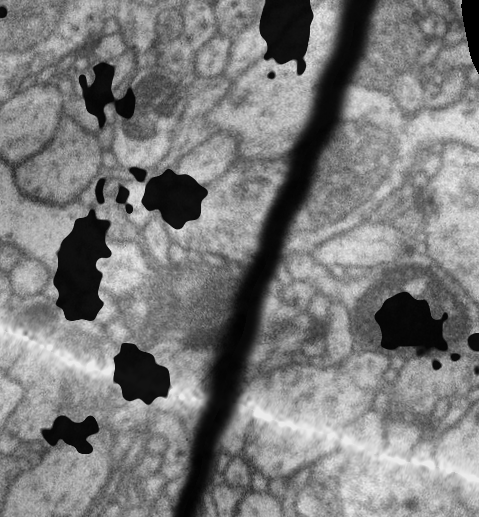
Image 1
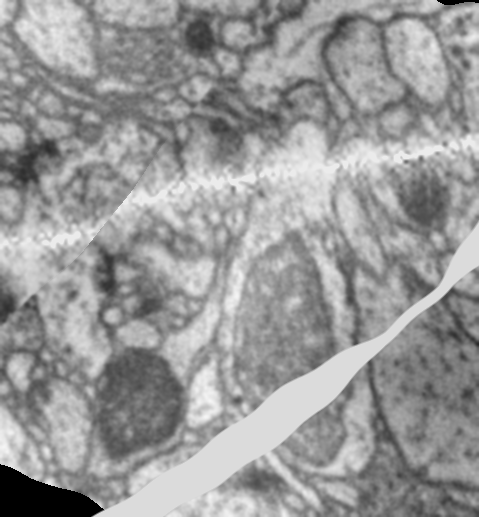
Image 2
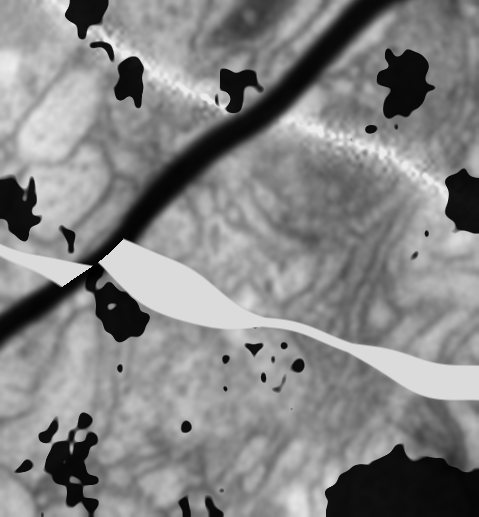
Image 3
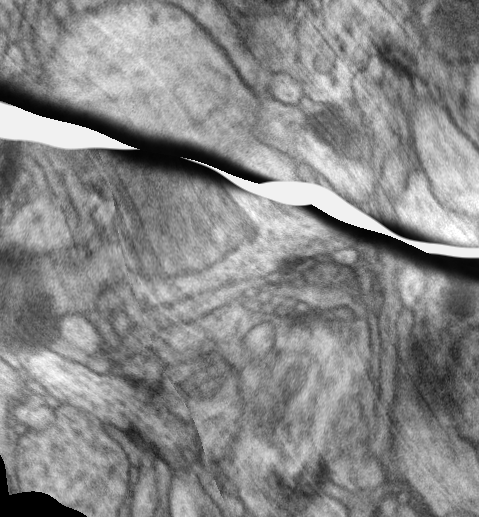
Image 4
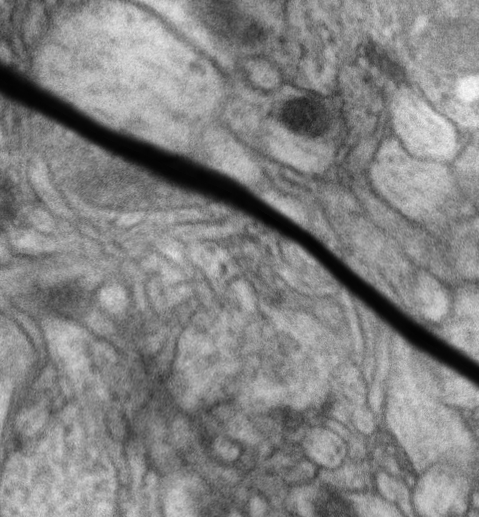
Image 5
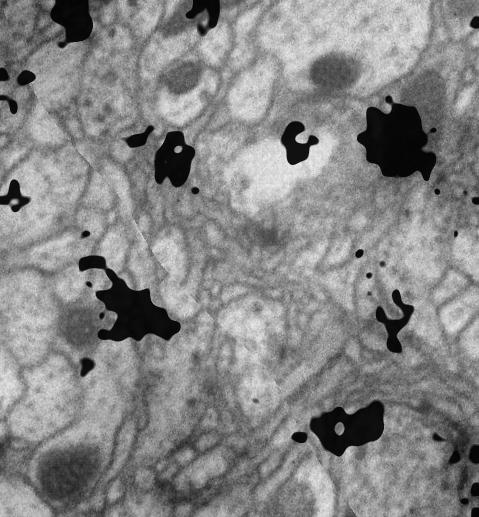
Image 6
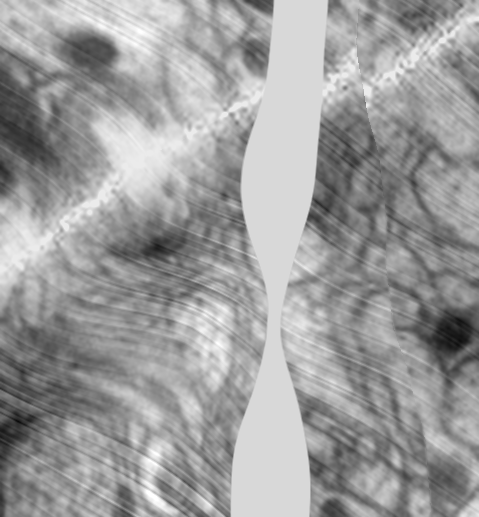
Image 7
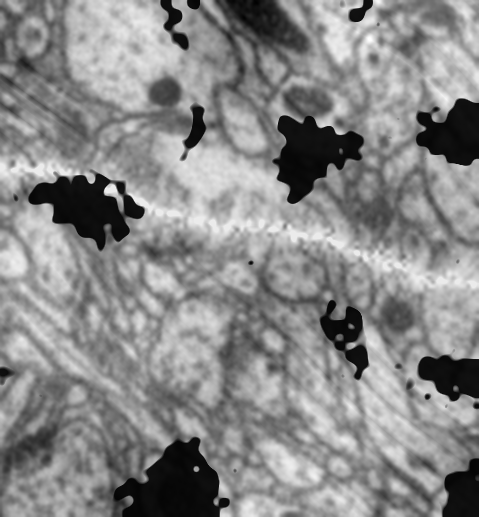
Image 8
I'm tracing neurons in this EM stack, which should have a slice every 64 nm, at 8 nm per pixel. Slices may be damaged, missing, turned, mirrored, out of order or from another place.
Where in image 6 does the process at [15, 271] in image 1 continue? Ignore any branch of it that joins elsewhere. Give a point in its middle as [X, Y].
[73, 285]

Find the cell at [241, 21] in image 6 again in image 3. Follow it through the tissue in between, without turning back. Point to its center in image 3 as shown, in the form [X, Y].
[251, 94]

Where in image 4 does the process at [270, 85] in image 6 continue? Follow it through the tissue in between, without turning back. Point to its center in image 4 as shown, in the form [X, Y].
[273, 169]

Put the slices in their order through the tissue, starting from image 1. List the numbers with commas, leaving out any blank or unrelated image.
1, 2, 4, 5, 3, 8, 7, 6

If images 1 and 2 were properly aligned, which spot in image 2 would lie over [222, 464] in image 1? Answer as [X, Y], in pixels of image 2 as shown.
[2, 218]

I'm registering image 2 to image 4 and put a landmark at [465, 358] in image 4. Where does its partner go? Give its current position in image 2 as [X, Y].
[153, 26]

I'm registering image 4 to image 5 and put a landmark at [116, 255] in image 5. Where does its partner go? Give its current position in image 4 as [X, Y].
[84, 273]

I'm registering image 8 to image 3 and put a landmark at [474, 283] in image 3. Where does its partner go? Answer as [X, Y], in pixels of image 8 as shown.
[5, 310]

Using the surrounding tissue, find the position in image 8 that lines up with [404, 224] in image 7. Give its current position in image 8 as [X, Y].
[405, 217]

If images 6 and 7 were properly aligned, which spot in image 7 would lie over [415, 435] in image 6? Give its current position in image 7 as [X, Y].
[39, 448]

